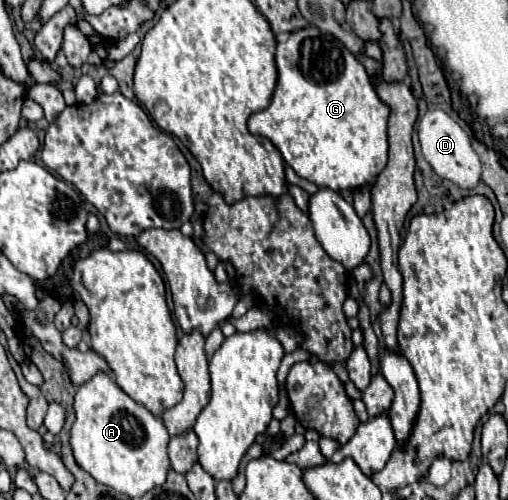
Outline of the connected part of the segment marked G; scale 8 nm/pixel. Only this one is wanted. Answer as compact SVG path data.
M315 26L295 30L289 34L287 42L279 42L275 62L279 72L277 88L269 108L249 118L249 132L271 140L281 152L285 164L289 164L297 176L317 184L319 188L331 188L335 192L355 190L375 180L387 164L389 110L373 90L365 66L343 46L343 42L319 32Z

